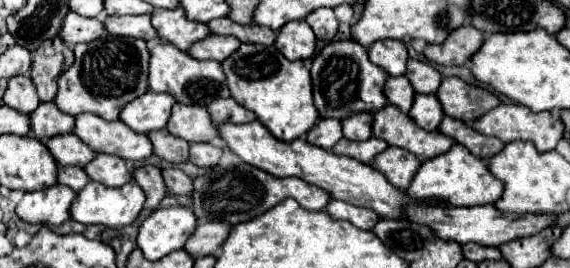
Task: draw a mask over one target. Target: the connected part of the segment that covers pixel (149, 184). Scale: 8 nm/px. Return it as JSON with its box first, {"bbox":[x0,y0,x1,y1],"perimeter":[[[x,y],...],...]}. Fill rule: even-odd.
{"bbox":[132,164,168,210],"perimeter":[[[148,164],[148,166],[134,168],[132,170],[132,180],[144,190],[144,194],[146,194],[144,208],[148,208],[148,210],[154,210],[168,192],[166,186],[164,186],[164,180],[160,176],[160,168],[156,168],[156,166]]]}

